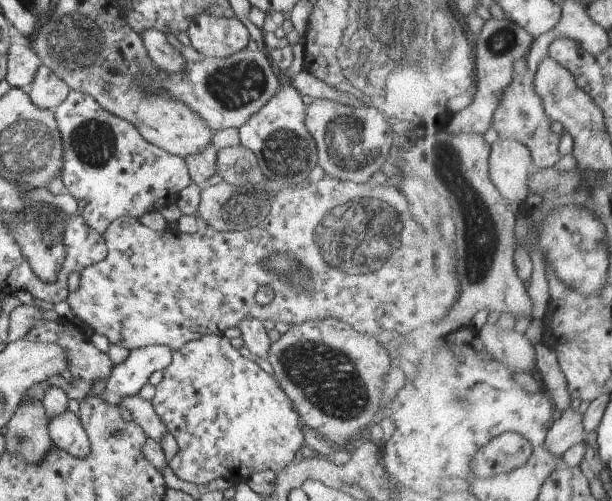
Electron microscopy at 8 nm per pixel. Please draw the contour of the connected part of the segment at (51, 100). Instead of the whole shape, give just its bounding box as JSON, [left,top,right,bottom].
[25,63,69,111]

